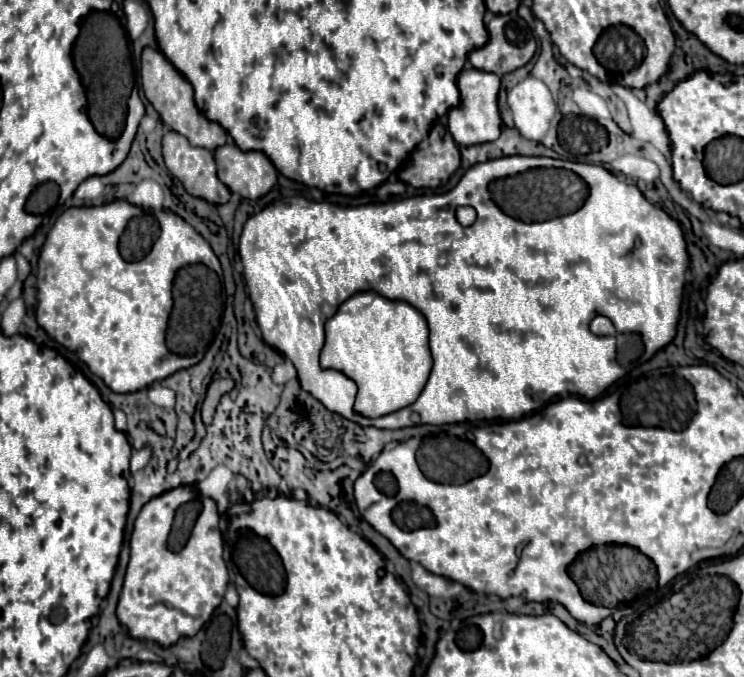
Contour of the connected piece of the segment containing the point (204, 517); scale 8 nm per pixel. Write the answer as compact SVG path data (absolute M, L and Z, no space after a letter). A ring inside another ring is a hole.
M180 486L152 498L140 510L130 540L130 562L116 614L132 638L158 642L162 648L196 634L220 606L228 586L228 570L222 560L222 532L218 528L214 500L206 498L204 512L198 516L182 552L170 552L166 546L176 510L194 496L192 486Z

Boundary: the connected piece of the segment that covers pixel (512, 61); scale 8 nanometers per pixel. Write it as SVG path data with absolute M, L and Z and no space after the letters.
M504 14L494 16L488 24L488 42L482 48L476 48L468 54L468 62L484 72L492 72L496 76L504 76L520 66L524 66L536 52L536 40L532 36L532 30L518 14Z

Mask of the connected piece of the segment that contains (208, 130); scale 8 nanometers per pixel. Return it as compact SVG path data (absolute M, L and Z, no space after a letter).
M146 46L144 52L142 52L142 88L144 88L144 96L156 108L156 112L162 116L162 122L170 130L176 130L182 136L186 136L192 146L202 146L202 148L208 148L208 150L216 150L218 146L228 142L226 130L220 124L208 120L196 108L192 84L168 62L168 58L160 50L150 48L150 46Z

